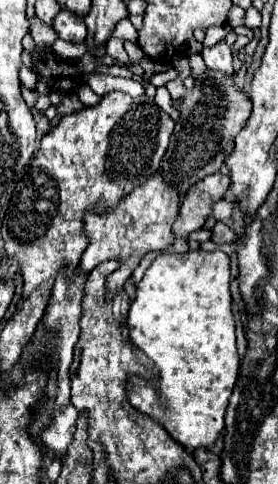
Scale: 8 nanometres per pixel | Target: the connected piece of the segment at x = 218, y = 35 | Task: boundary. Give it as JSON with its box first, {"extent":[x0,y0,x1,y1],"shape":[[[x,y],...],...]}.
{"extent":[203,25,229,47],"shape":[[[224,25],[224,27],[211,27],[205,31],[206,36],[203,41],[204,46],[211,47],[217,42],[224,40],[225,36],[229,31],[229,27]]]}

